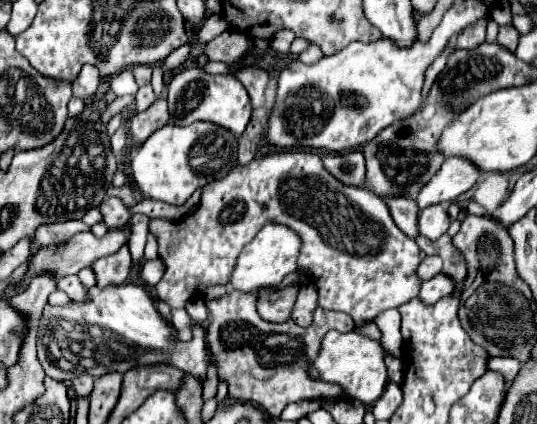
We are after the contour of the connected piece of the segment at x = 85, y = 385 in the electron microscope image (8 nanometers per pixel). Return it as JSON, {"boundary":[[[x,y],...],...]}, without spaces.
{"boundary":[[[88,374],[72,378],[72,388],[78,396],[88,396],[92,392],[92,386],[94,386],[94,378],[88,376]]]}

